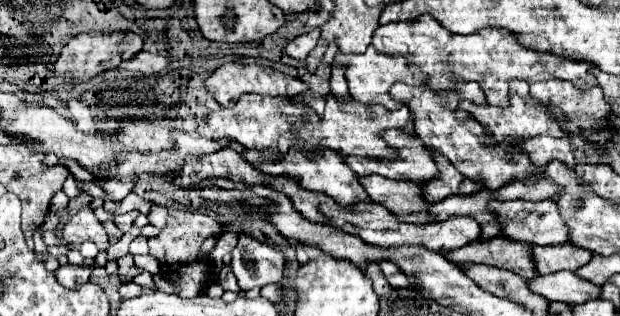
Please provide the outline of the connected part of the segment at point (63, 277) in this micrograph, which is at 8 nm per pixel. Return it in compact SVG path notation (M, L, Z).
M68 264L68 266L60 266L56 270L56 276L58 276L62 286L76 288L76 286L88 282L90 272L92 272L92 266L74 266L74 264Z

